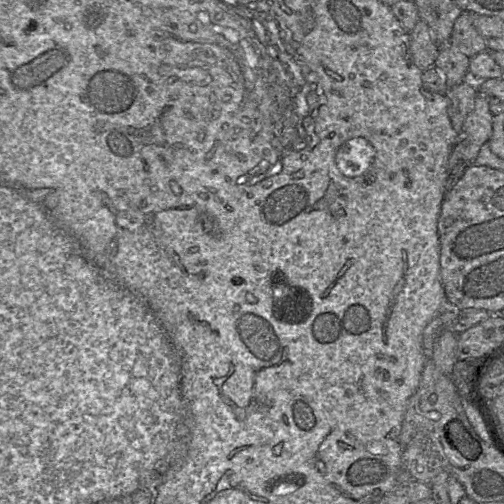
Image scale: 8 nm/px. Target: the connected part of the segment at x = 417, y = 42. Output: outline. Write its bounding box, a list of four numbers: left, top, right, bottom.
[410,19,439,72]

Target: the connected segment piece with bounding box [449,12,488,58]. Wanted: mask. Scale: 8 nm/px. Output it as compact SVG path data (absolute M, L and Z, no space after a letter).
M462 12L459 15L454 23L449 41L449 43L469 58L488 50L485 40L473 25L473 15L478 14Z

